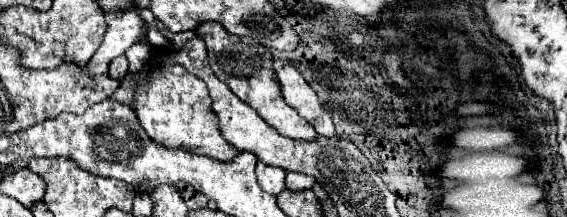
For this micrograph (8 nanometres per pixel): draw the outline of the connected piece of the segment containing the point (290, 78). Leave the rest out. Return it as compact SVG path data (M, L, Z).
M284 64L280 70L276 70L282 94L286 102L304 118L308 120L320 136L332 138L334 132L334 122L330 112L324 108L320 102L318 94L312 90L312 86L304 80L304 76L290 64Z

